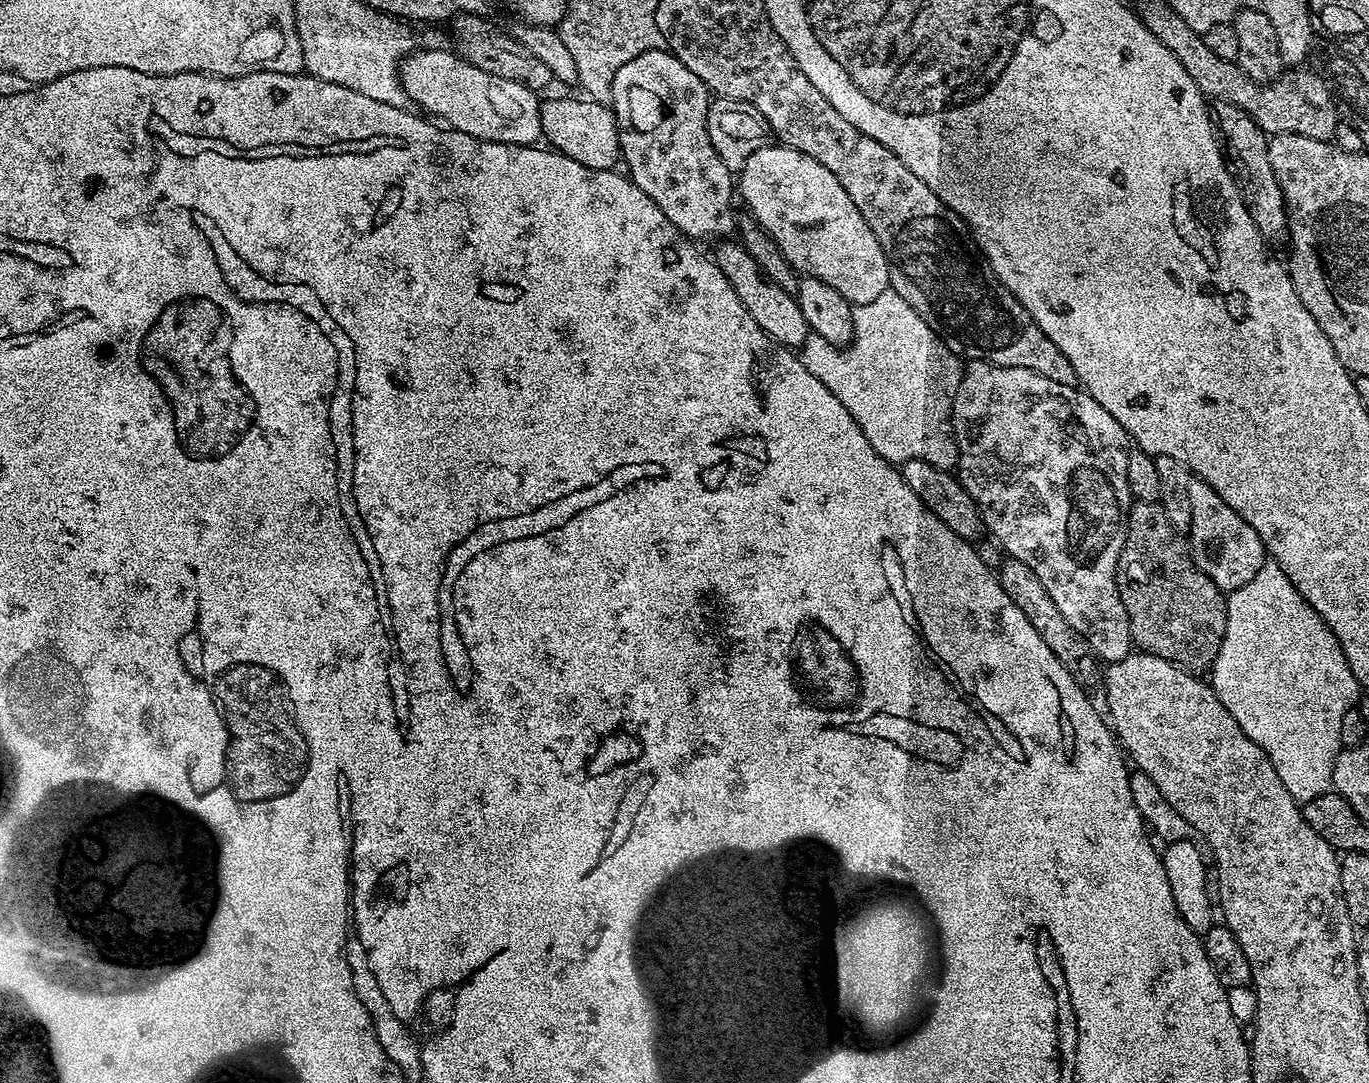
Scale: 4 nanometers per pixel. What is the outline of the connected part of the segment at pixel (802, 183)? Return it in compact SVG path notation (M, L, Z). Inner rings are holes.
M787 146L759 148L738 170L738 196L744 199L748 207L745 209L760 223L762 230L774 238L778 250L797 273L818 278L826 282L826 286L834 286L834 290L853 306L874 302L878 294L889 291L884 247L878 238L874 238L874 230L870 230L866 218L858 214L858 206L850 202L850 194L842 190L842 182L838 182L822 162L814 162L814 158Z

